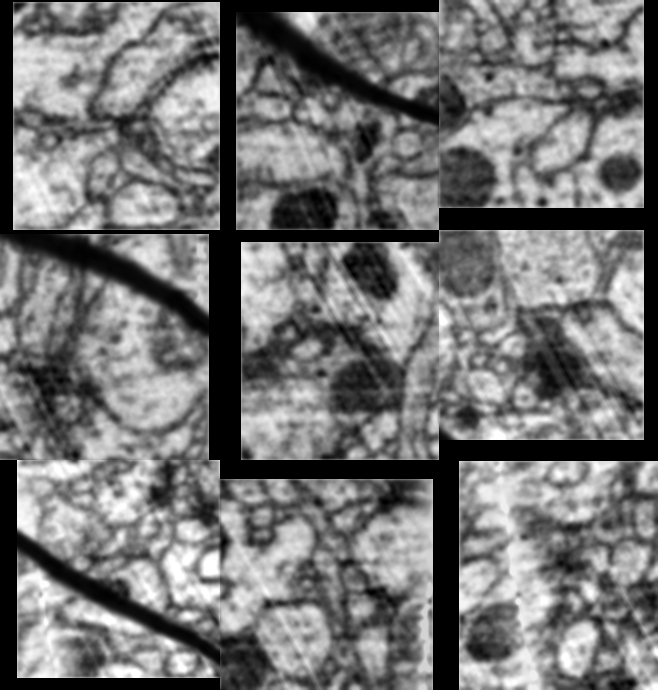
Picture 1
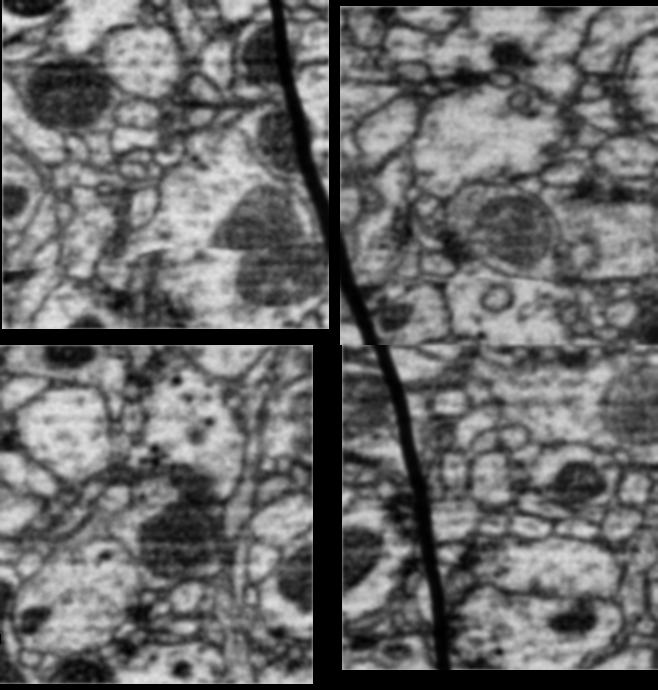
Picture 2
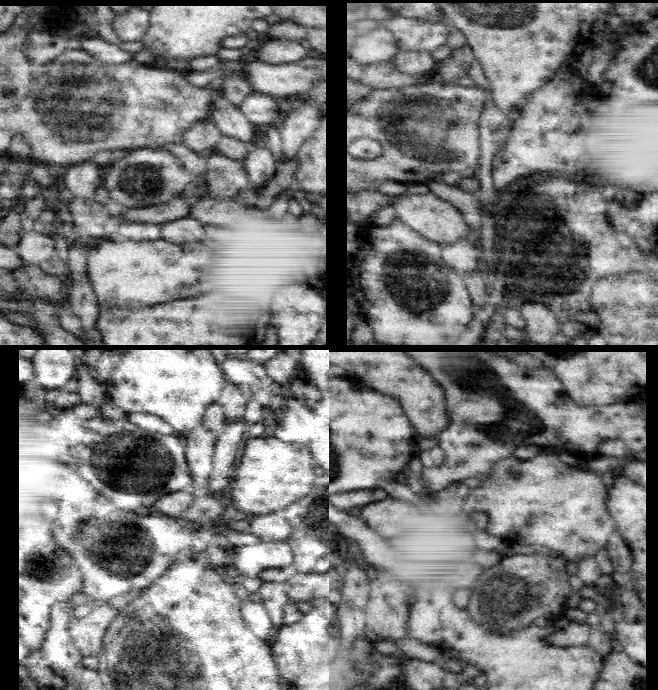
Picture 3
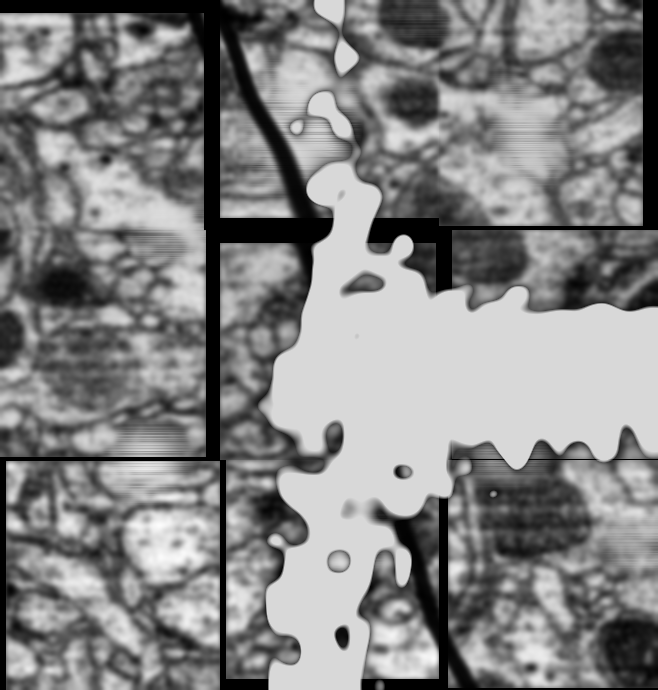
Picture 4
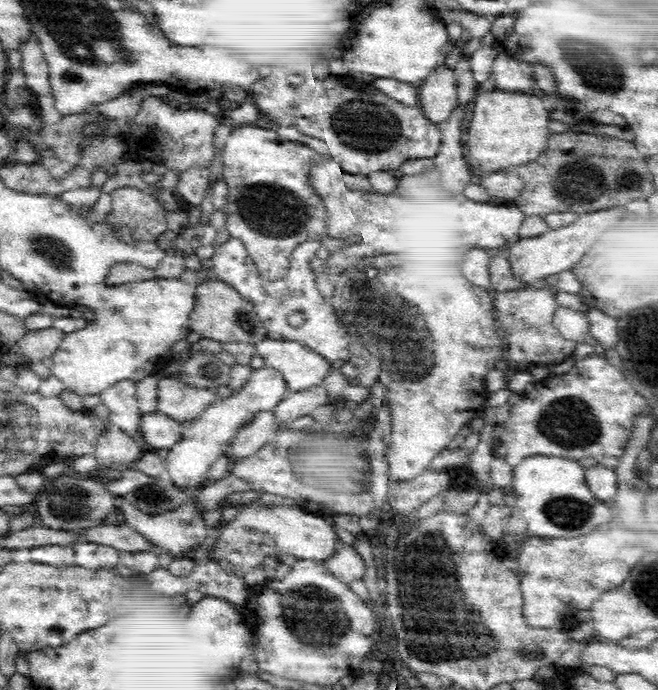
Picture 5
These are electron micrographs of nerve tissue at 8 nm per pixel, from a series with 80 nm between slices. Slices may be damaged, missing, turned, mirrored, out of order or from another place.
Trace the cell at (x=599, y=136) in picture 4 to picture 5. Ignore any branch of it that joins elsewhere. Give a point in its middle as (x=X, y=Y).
(x=531, y=260)

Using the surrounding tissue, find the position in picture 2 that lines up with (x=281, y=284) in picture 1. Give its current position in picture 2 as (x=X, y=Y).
(x=96, y=435)

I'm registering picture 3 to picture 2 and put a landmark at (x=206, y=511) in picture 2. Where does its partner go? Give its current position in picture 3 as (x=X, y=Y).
(x=521, y=222)

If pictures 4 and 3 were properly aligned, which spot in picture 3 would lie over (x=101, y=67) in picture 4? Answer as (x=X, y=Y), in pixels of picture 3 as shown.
(x=428, y=480)

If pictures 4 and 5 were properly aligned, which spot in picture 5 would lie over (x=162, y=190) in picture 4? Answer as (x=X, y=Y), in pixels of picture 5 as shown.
(x=80, y=240)

